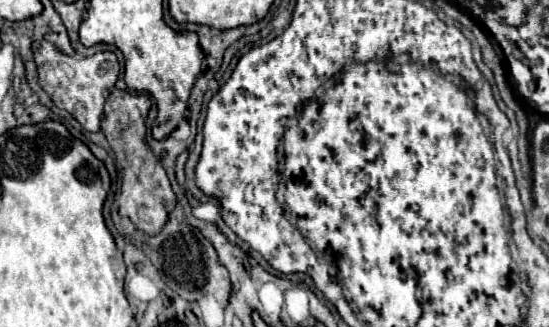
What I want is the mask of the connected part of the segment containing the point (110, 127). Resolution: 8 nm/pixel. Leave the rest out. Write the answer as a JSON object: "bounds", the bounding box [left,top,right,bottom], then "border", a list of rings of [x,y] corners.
{"bounds":[101,88,175,234],"border":[[[113,88],[105,100],[101,116],[101,132],[105,134],[109,146],[113,148],[119,166],[123,168],[121,196],[119,196],[119,214],[127,216],[137,228],[147,234],[157,234],[169,216],[169,210],[175,206],[175,194],[171,190],[165,168],[159,164],[157,156],[145,142],[145,118],[149,114],[151,100],[147,94],[135,94],[127,90]]]}

